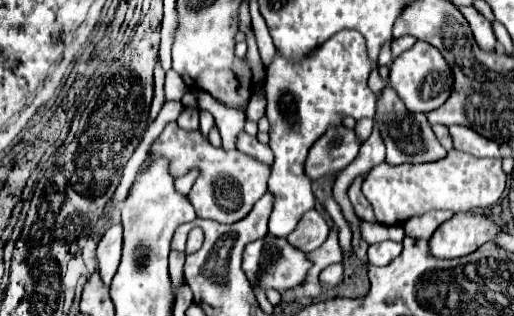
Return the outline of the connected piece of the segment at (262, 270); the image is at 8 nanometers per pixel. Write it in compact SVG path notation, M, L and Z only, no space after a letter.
M266 235L264 239L256 239L244 249L242 269L254 289L262 289L262 291L274 289L278 293L296 289L296 287L304 285L306 273L310 267L312 267L312 261L306 257L306 253L292 247L286 239L280 239L274 235Z

